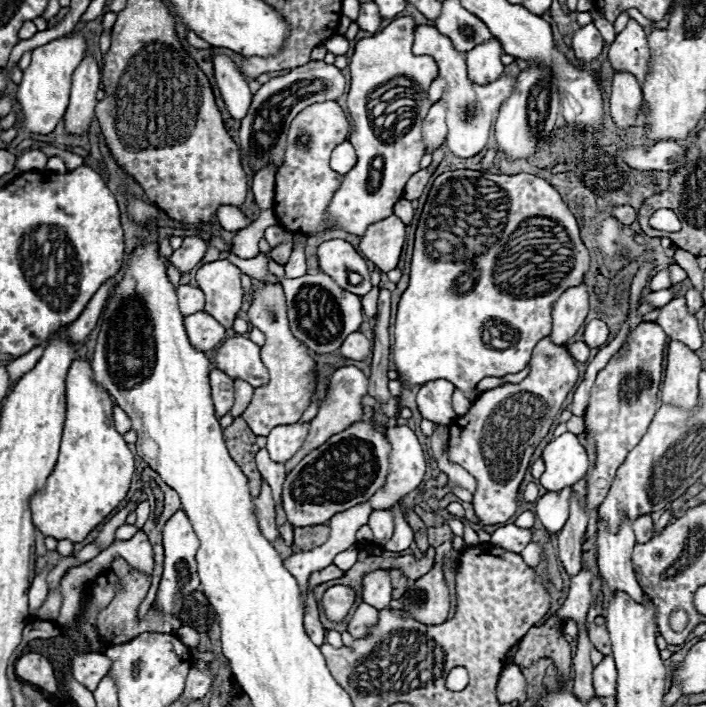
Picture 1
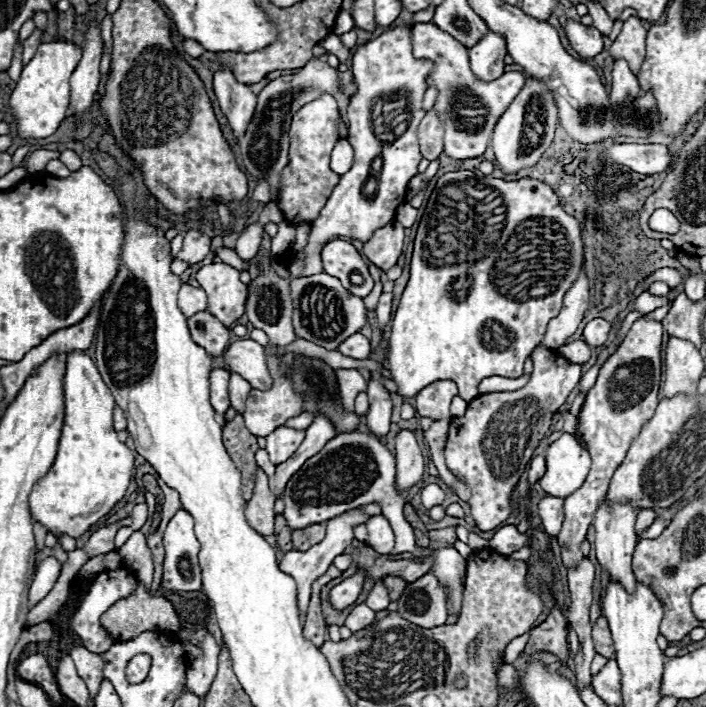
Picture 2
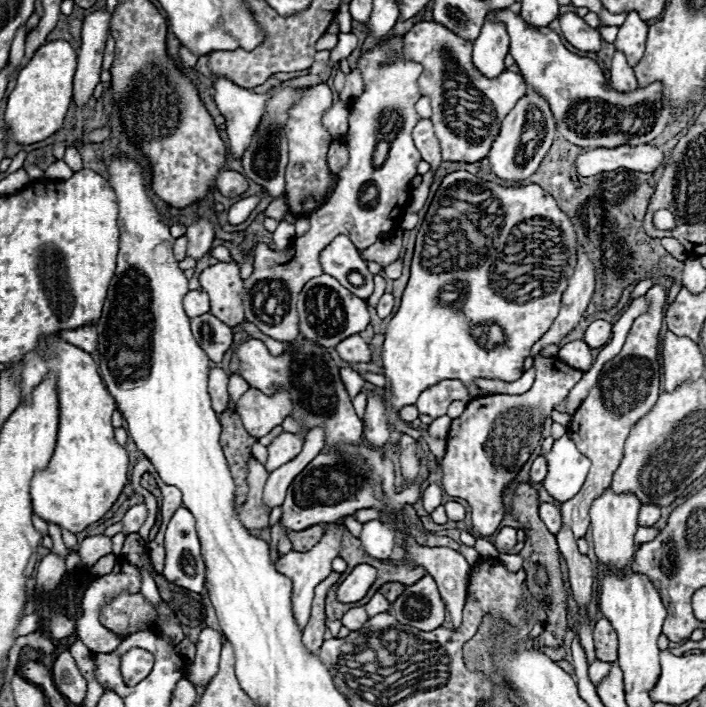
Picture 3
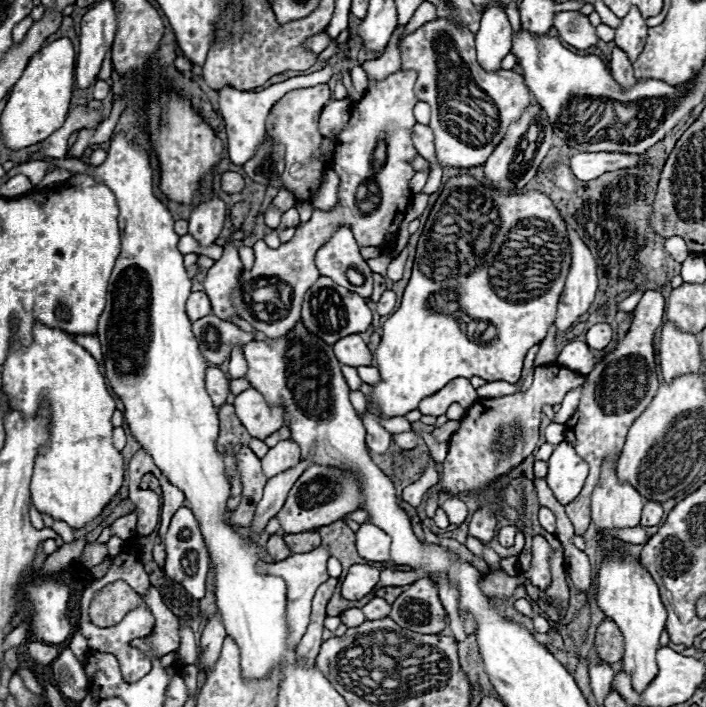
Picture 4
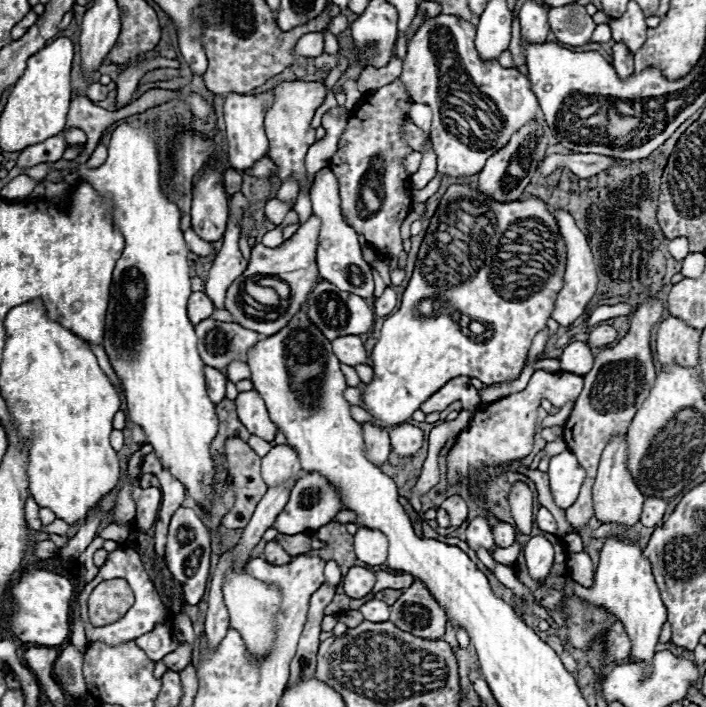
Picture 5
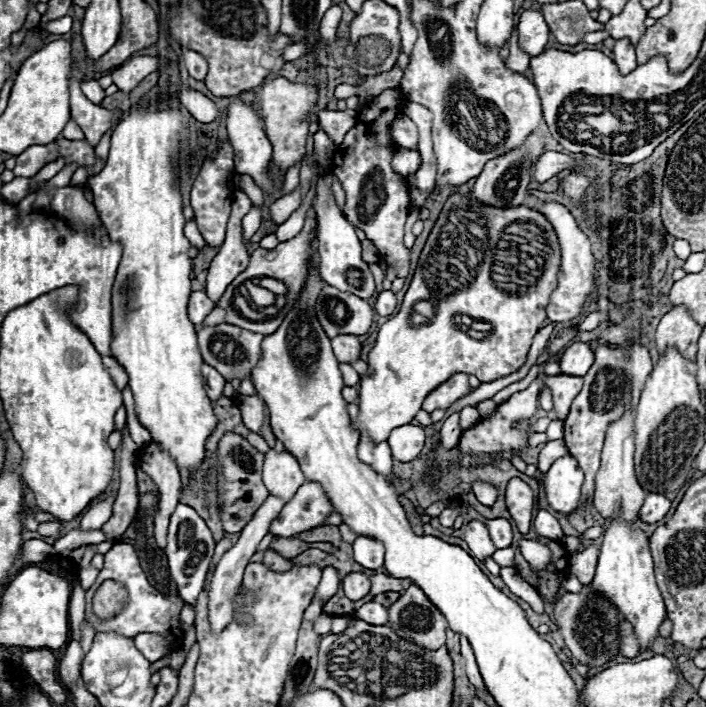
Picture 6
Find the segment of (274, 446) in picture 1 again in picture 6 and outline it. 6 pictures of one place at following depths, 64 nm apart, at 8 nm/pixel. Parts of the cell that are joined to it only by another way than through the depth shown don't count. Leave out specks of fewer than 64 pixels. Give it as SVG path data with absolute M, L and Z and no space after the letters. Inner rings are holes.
M274 450L266 452L262 478L264 478L264 484L270 490L270 494L282 498L284 502L290 502L294 498L296 490L306 482L296 458L290 456L288 452L278 454Z

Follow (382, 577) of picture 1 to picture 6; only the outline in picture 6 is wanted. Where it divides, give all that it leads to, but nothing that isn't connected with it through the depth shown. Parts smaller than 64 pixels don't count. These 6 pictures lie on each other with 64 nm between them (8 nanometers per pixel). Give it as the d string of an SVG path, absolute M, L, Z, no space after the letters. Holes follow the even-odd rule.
M368 602L368 604L364 604L362 608L356 610L354 618L356 620L364 620L364 622L374 624L374 626L384 626L388 622L388 610L382 604Z

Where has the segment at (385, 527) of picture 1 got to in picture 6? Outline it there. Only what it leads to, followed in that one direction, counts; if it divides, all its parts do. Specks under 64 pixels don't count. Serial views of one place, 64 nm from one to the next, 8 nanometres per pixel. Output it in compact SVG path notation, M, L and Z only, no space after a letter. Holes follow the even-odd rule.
M358 536L354 546L354 560L370 570L378 570L384 564L384 548L378 540L370 540L368 536Z

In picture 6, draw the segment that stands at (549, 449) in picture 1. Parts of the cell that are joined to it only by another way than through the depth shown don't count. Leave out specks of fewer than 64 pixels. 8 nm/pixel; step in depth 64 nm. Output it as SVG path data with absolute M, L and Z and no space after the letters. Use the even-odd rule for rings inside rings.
M568 454L556 460L544 476L544 498L546 504L560 514L572 514L580 508L584 474L578 462Z

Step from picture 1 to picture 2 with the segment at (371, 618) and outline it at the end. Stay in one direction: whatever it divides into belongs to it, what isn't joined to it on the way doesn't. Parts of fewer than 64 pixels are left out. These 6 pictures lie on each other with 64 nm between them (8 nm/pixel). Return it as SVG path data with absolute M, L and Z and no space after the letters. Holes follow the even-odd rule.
M360 604L348 614L344 626L348 626L352 632L358 632L358 630L370 626L372 620L374 620L374 612L370 608L366 608L366 604Z

